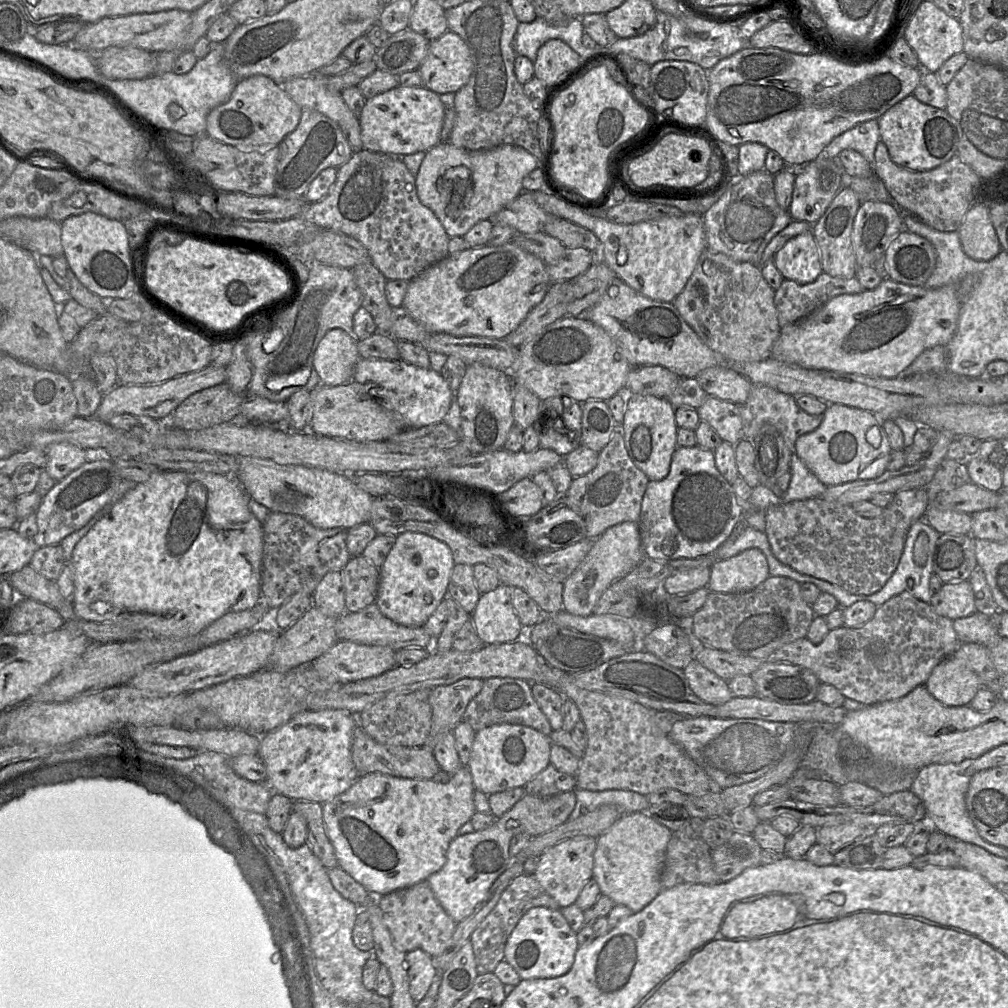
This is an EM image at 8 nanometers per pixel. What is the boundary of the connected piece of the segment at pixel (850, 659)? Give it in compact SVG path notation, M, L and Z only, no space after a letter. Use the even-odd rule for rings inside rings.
M904 591L878 606L871 620L858 628L841 626L829 630L819 644L801 638L783 645L767 658L735 655L723 650L699 646L694 658L705 668L720 678L729 681L739 675L750 675L761 665L768 662L786 662L811 670L821 683L831 684L846 698L865 706L899 699L919 685L925 685L932 670L944 659L951 656L960 642L953 628L953 620L936 614L929 603L923 602Z

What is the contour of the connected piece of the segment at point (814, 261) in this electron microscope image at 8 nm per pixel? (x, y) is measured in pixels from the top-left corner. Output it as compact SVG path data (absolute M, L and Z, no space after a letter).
M812 230L786 242L775 253L773 260L784 279L801 284L815 281L823 272L819 247Z

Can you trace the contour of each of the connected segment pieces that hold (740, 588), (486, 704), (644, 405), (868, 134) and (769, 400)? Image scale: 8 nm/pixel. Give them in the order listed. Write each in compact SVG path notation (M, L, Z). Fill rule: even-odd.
M750 548L729 559L713 561L707 587L716 593L744 593L768 577L765 555L757 548Z
M508 677L484 680L482 690L469 702L463 721L468 723L475 732L498 724L519 724L533 728L546 736L553 731L532 695L531 684L522 679Z
M627 395L624 418L619 424L629 457L649 480L660 481L670 472L672 456L677 449L678 426L675 408L663 397L652 395Z
M868 120L835 137L824 150L824 155L838 157L845 149L859 152L869 163L873 164L875 149L880 141L878 120Z
M753 384L746 402L738 406L740 406L745 439L752 441L759 429L768 423L780 431L785 442L793 451L796 440L800 436L814 431L821 424L824 416L806 413L799 407L795 397L761 384Z

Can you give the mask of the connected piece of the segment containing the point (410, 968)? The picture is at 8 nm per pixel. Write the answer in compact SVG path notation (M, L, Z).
M415 949L405 955L409 992L417 1003L427 995L434 976L439 972L433 966L434 957L425 951Z

